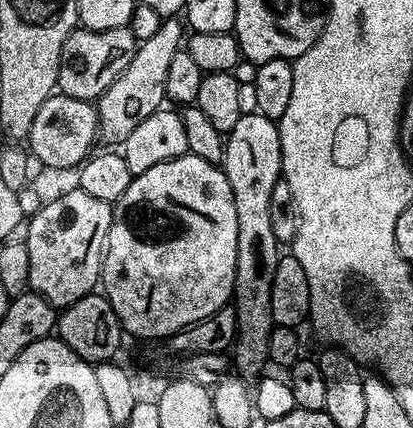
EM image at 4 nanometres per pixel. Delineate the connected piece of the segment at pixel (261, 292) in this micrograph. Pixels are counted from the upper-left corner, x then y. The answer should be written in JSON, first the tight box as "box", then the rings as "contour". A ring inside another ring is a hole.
{"box":[220,110,283,378],"contour":[[[256,110],[243,114],[225,141],[226,155],[220,167],[226,173],[228,186],[232,186],[232,202],[236,206],[236,274],[232,307],[238,319],[238,339],[232,349],[232,364],[238,367],[235,368],[237,375],[251,378],[257,377],[263,371],[262,367],[267,367],[268,338],[276,326],[272,318],[272,278],[280,259],[280,245],[276,234],[272,234],[272,190],[276,190],[276,182],[283,179],[282,151],[277,123]]]}

